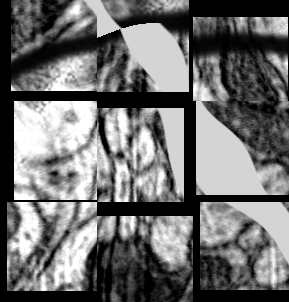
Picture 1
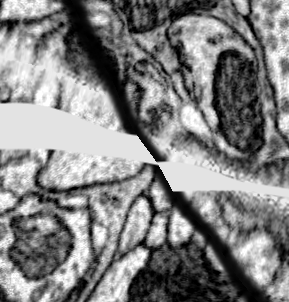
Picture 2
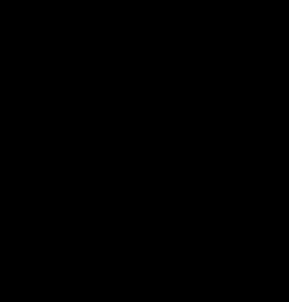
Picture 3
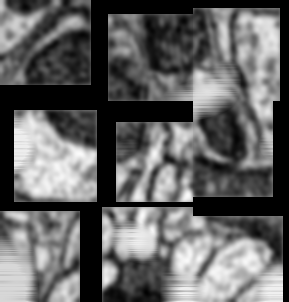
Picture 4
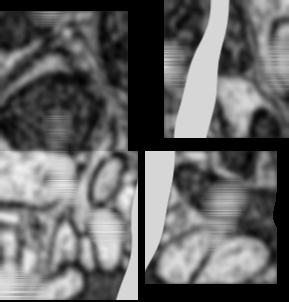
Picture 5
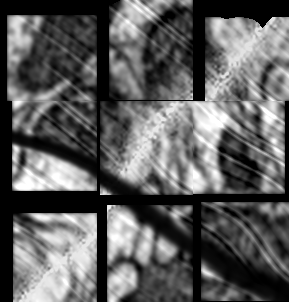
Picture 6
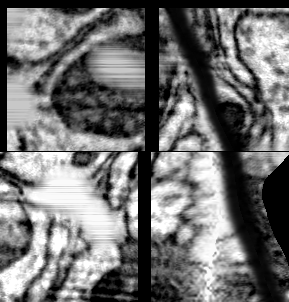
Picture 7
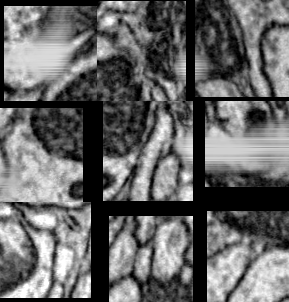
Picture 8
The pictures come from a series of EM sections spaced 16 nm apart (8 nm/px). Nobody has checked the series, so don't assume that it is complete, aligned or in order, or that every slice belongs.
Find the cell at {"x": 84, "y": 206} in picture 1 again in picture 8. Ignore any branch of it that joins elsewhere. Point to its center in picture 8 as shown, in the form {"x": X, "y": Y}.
{"x": 122, "y": 255}

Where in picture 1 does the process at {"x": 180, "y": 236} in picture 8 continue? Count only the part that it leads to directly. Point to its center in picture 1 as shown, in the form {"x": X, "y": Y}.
{"x": 122, "y": 196}

